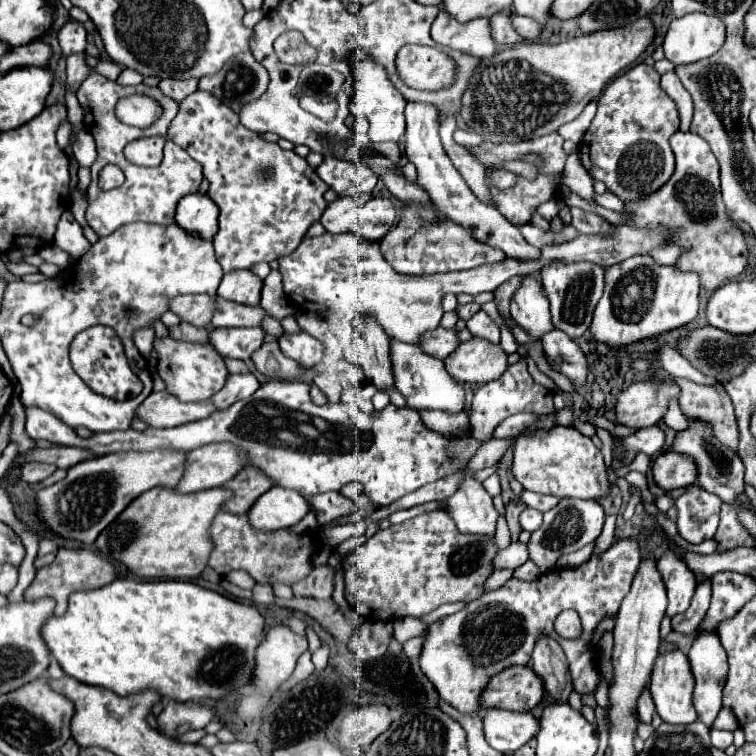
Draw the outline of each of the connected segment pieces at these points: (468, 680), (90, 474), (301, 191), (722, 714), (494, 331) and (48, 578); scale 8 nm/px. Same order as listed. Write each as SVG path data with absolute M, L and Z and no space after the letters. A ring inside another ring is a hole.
M629 537L615 543L599 557L591 555L581 567L549 571L531 583L509 579L499 589L471 601L463 611L443 617L429 627L419 659L421 671L435 685L439 697L459 713L481 715L485 709L479 699L489 679L511 665L527 665L537 635L547 633L557 639L569 659L573 689L577 693L593 693L599 673L597 655L595 649L591 649L591 633L603 617L619 611L623 597L631 589L639 563L641 549L637 541ZM565 609L575 609L581 615L583 633L577 639L565 639L553 629L555 617Z
M153 449L153 451L117 451L103 457L87 459L67 469L67 477L37 493L39 515L53 533L93 545L99 533L143 491L157 485L175 487L185 473L187 451Z
M195 91L179 103L169 139L203 165L203 175L211 183L207 195L221 209L213 247L225 273L249 269L255 263L271 263L291 253L327 207L323 193L329 187L303 157L263 141L259 133L241 125L239 115L207 91Z
M723 707L723 709L719 711L719 717L715 719L713 727L717 727L717 729L727 729L727 731L735 731L735 729L739 727L739 723L737 723L737 719L735 719L735 713L733 713L729 707Z
M485 311L475 313L469 321L467 321L467 329L471 331L473 337L485 339L491 345L499 345L499 327L489 319L489 315Z
M61 547L57 551L57 557L51 565L47 567L41 567L35 575L35 581L29 585L29 589L25 591L25 597L27 599L39 599L39 597L53 597L57 601L57 607L55 607L55 615L63 615L63 611L67 611L67 601L69 601L69 595L73 591L83 591L83 589L95 589L95 587L103 587L107 583L111 583L113 579L117 577L115 573L115 567L103 559L97 551L93 549L67 549L67 547Z

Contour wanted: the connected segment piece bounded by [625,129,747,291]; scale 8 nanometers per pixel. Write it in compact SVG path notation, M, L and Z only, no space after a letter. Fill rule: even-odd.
M679 129L671 135L671 147L677 159L671 181L665 183L655 195L647 195L647 199L639 203L625 203L625 213L633 213L629 225L635 227L679 227L675 243L687 251L675 265L685 271L697 271L701 275L701 287L715 291L745 269L747 243L741 229L727 219L719 189L719 163L711 153L709 143L693 131Z

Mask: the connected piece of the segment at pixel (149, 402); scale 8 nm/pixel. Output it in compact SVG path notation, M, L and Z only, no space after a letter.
M167 391L151 393L137 409L137 417L151 427L177 427L191 421L209 417L215 411L211 399L207 401L181 401Z

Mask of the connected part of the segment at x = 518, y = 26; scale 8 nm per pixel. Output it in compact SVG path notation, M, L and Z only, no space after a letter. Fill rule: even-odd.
M513 13L511 15L511 25L525 41L531 41L531 39L535 39L539 35L539 27L535 27L535 23L531 23L531 19L527 19L523 15Z

